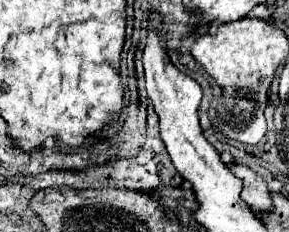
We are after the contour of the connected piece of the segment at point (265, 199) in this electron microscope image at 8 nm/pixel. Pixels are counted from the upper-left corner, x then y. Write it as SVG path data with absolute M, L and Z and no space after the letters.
M235 164L235 168L231 168L231 172L243 182L241 198L249 204L249 208L255 214L271 212L271 194L267 190L267 182L259 174L255 174L253 170L249 170L247 166L241 166L241 164Z

